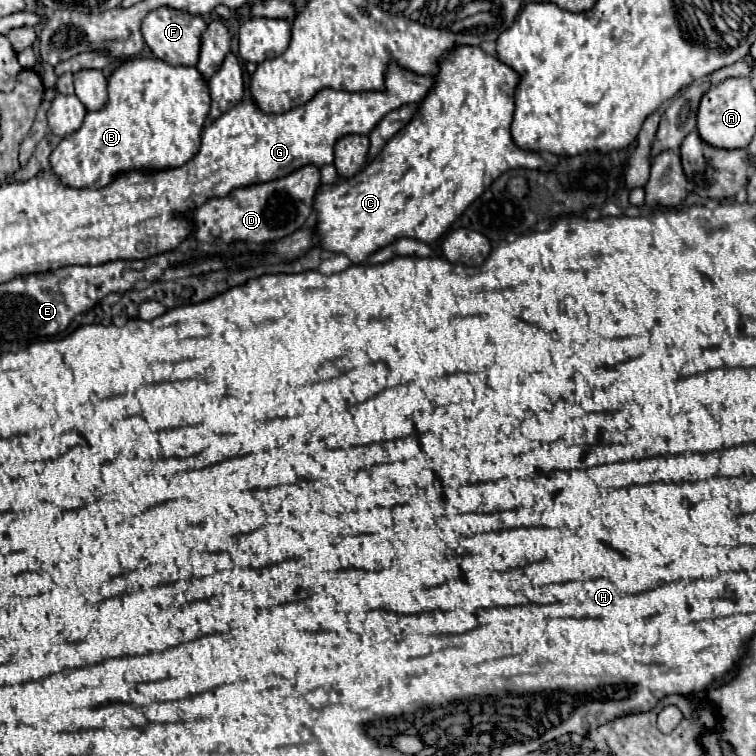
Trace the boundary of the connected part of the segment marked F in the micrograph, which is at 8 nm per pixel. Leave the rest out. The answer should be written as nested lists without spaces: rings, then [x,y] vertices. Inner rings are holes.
[[[160,6],[158,10],[152,10],[142,20],[142,36],[152,54],[168,62],[170,66],[196,66],[198,54],[200,54],[200,34],[206,30],[206,20],[202,16],[186,14],[182,10],[174,10],[168,6]]]

